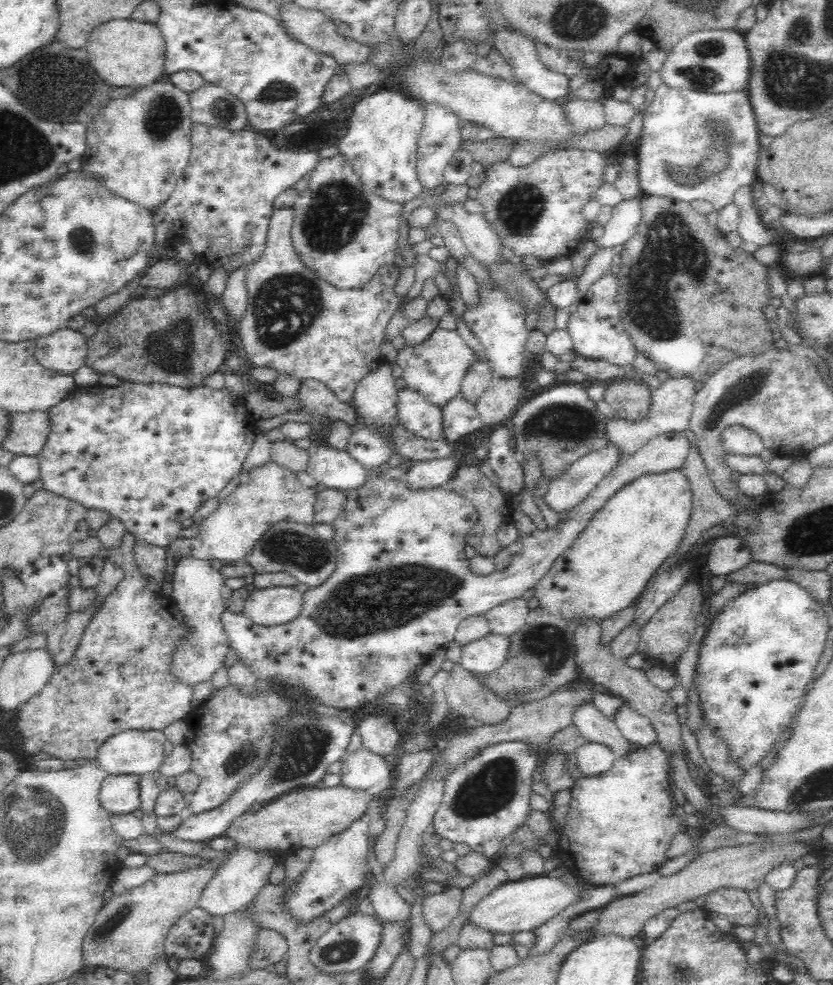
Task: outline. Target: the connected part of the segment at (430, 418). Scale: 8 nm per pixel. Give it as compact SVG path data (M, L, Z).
M398 388L395 392L397 422L415 437L438 440L442 434L442 409L430 404L418 391Z

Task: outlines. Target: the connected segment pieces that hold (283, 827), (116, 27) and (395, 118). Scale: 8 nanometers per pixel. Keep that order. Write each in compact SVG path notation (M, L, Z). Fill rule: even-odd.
M342 784L332 788L308 787L286 793L261 810L244 814L230 824L224 835L239 846L258 849L280 849L284 852L322 844L330 836L346 830L354 822L368 816L376 792L353 789Z
M113 18L93 28L84 47L92 68L108 84L137 88L165 76L166 43L156 23Z
M374 92L362 98L354 108L348 132L340 139L340 154L344 155L352 165L358 178L374 195L387 202L404 206L423 194L422 185L416 174L417 142L420 136L425 114L423 104L402 95L400 92Z

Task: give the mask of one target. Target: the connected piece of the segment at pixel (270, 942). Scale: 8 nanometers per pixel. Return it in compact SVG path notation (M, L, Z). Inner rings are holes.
M258 929L253 934L251 942L252 950L246 958L249 968L261 969L285 960L288 952L288 945L285 938L272 929Z

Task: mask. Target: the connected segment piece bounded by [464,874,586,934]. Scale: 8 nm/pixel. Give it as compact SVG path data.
M547 874L536 877L525 876L517 881L506 881L500 883L500 886L494 888L490 894L475 903L464 924L473 924L492 934L530 932L545 925L551 918L554 918L554 915L567 907L584 885L586 883L579 879L578 886L575 884L568 886L562 884L562 881L557 878L548 877Z

